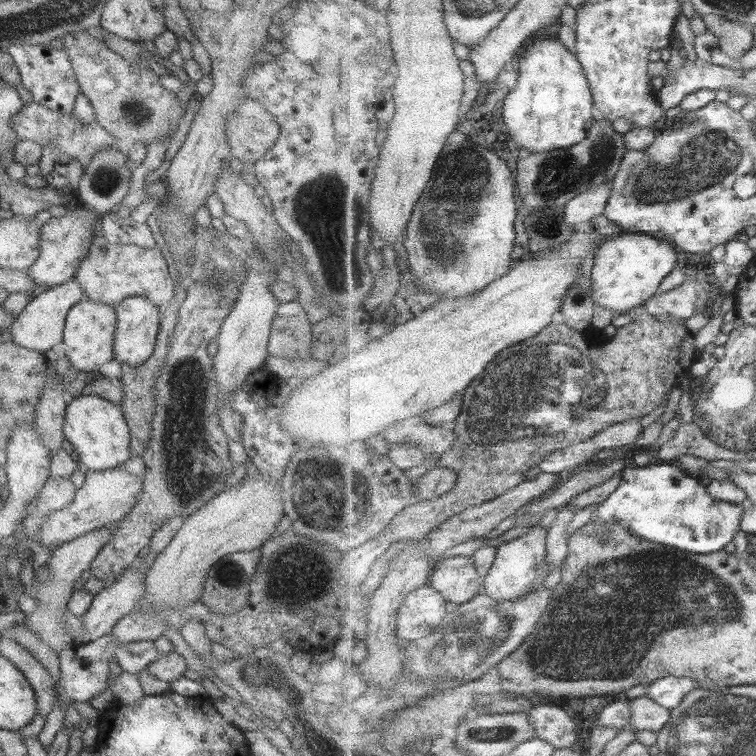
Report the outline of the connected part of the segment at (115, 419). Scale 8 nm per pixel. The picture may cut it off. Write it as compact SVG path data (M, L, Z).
M82 394L67 404L63 435L74 447L74 456L89 471L123 468L130 454L130 431L123 417L121 405L101 396Z

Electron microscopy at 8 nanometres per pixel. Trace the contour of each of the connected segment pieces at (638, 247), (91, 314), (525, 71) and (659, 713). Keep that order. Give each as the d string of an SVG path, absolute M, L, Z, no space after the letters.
M644 233L614 235L601 244L596 256L595 299L602 308L616 312L638 312L652 297L660 294L662 283L680 267L680 250L673 242Z
M84 299L74 303L68 311L63 334L63 342L66 344L64 364L71 364L78 372L98 372L102 364L114 359L117 323L115 307L105 302Z
M559 38L538 39L519 62L517 86L507 96L505 124L523 152L550 152L584 142L593 132L595 92L575 52Z
M647 695L641 698L632 699L632 716L631 727L636 728L636 731L654 731L656 733L660 733L666 725L672 720L673 712L670 711L668 708L658 704L652 698L649 698Z

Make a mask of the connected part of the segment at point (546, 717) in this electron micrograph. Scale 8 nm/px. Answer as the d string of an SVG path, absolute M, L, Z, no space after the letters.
M538 702L536 708L528 714L538 737L550 742L557 749L571 748L580 738L580 725L560 706Z

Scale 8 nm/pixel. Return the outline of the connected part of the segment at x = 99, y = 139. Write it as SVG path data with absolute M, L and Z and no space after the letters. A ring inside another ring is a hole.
M34 101L26 103L12 115L11 128L14 129L18 142L31 140L40 143L43 148L46 145L58 147L61 153L78 159L83 165L87 165L98 150L106 147L117 148L117 140L95 120L89 124L81 124L79 120L75 120L73 113L59 114Z

